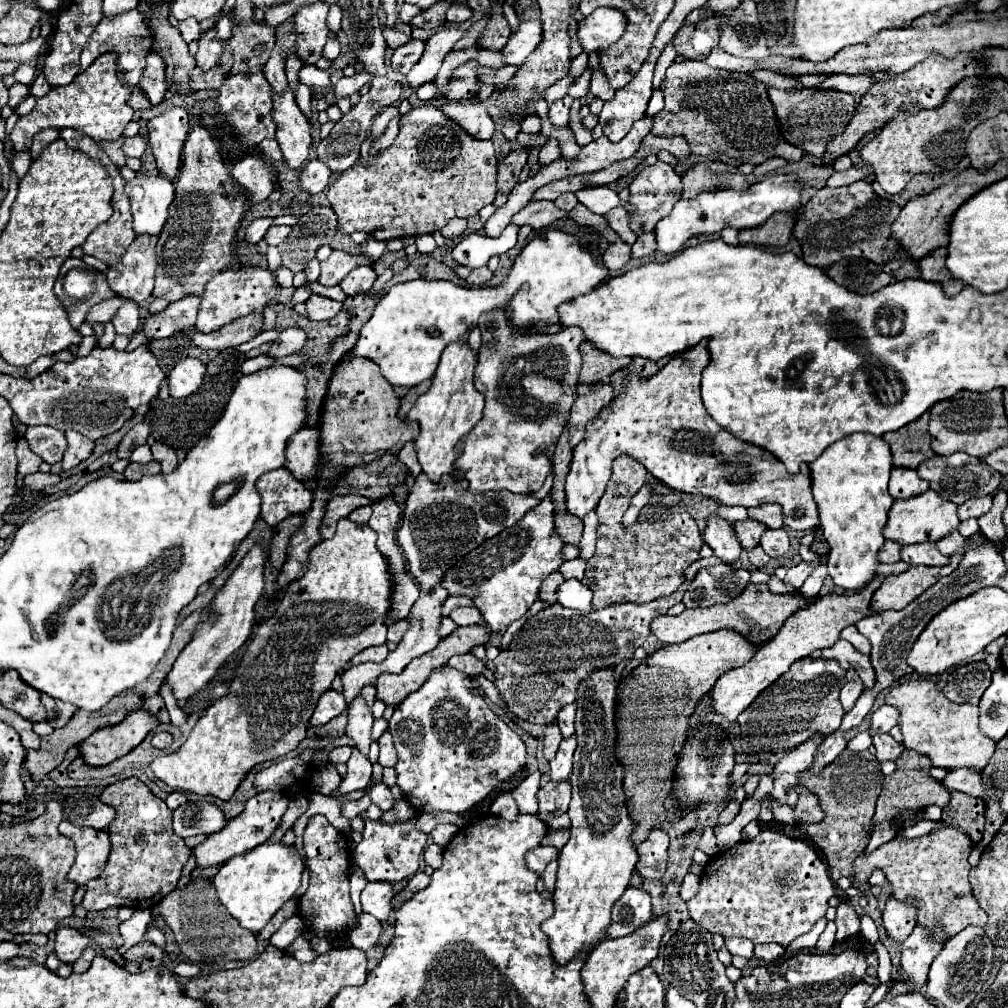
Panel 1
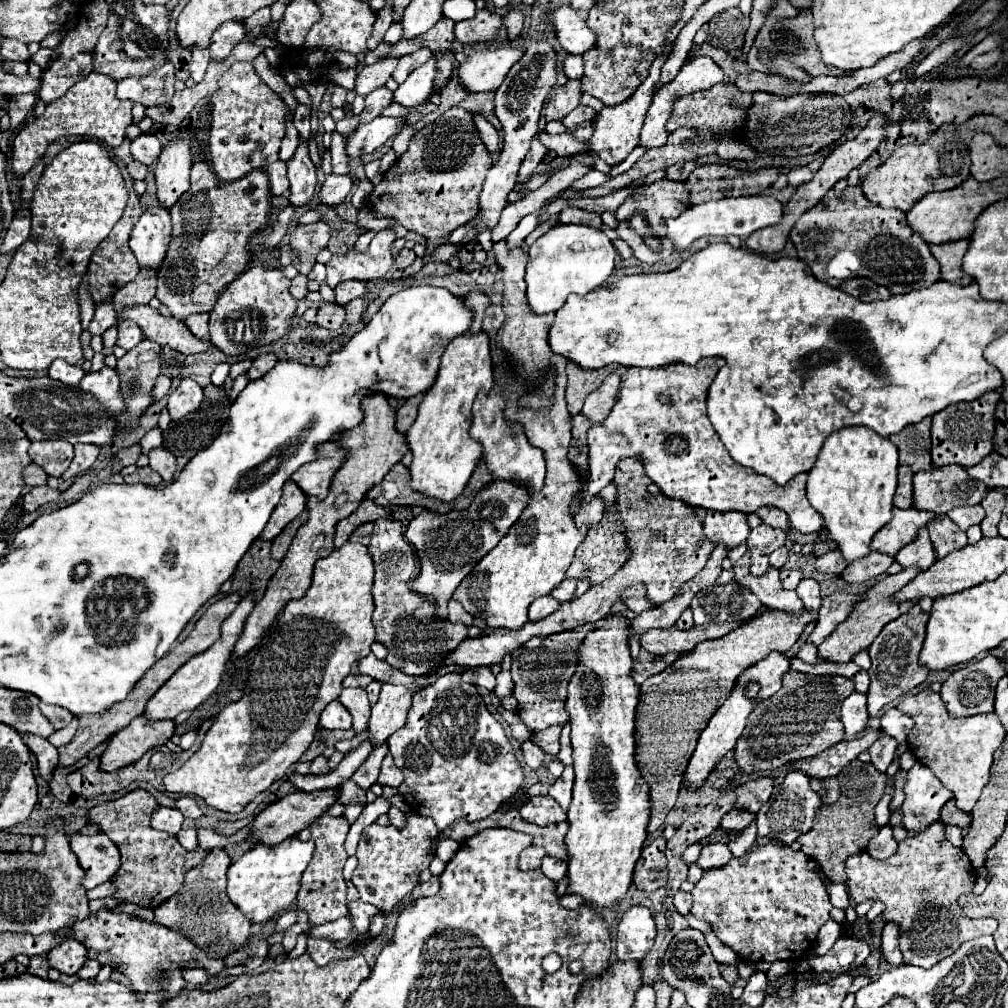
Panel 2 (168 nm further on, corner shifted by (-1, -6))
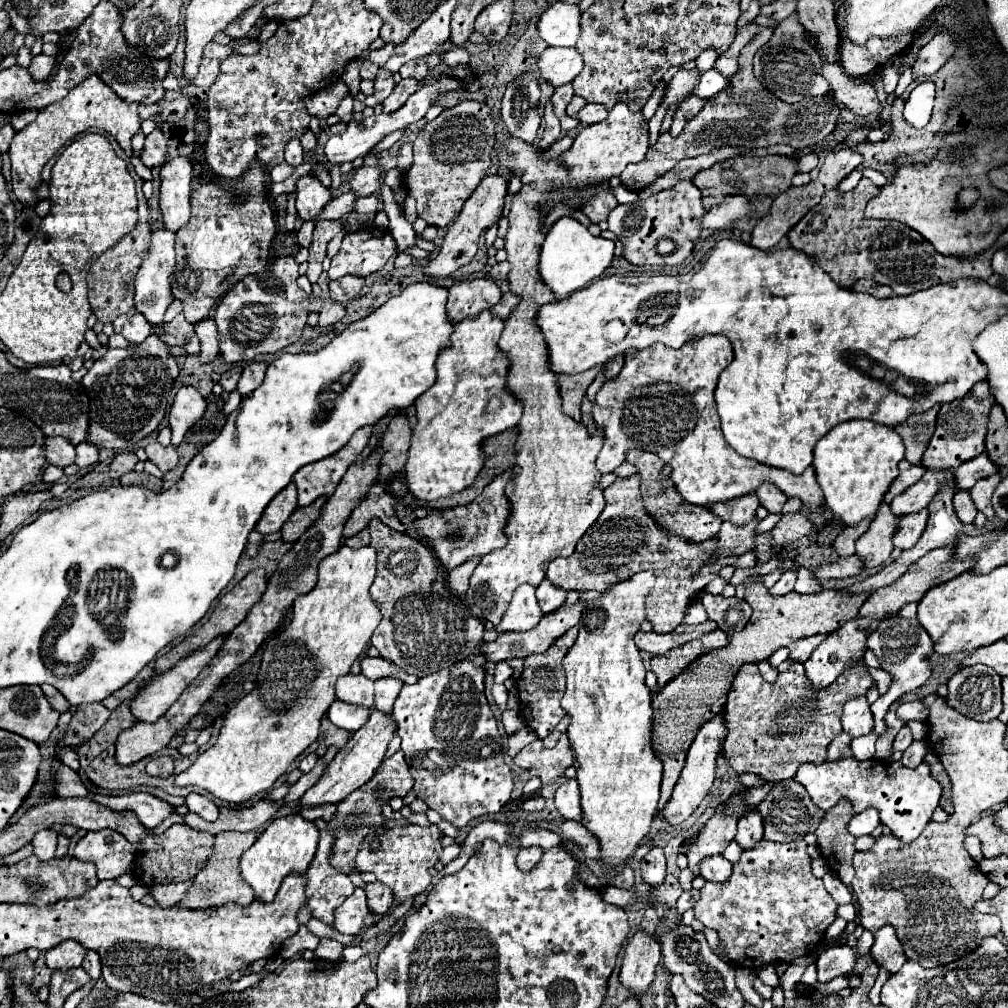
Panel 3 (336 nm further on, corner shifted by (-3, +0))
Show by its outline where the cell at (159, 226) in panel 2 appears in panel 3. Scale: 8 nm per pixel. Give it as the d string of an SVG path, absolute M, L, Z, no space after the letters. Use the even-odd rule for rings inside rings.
M167 228L151 230L151 246L147 248L147 256L143 258L143 264L141 264L141 268L137 272L137 278L135 278L135 306L137 306L137 312L141 312L147 318L147 322L151 322L151 324L159 324L163 320L163 314L165 314L167 306L173 300L171 284L169 284L169 276L175 268L173 240L175 240L175 234Z

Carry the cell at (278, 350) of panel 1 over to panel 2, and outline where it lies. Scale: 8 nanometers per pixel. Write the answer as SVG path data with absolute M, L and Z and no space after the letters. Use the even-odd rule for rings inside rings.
M263 354L257 360L253 360L253 366L247 370L249 380L257 380L257 378L265 376L275 366L275 362L277 362L277 356L275 354Z

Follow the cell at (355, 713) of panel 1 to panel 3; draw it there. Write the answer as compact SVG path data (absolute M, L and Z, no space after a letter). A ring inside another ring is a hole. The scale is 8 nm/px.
M347 674L339 678L335 684L335 692L337 698L347 704L373 708L373 682L367 680L363 674Z

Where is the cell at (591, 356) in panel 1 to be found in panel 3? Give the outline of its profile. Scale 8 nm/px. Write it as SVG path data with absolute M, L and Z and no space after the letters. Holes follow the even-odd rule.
M591 368L585 370L581 374L559 374L557 382L559 382L559 392L563 398L563 412L569 414L575 420L581 420L581 400L585 396L585 390L589 388L589 384L595 380L595 376L599 372L603 372L605 368Z

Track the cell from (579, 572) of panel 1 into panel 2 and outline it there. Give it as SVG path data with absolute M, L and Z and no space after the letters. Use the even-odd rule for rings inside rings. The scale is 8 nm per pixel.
M565 578L555 590L553 590L553 598L557 598L559 602L567 602L573 598L575 594L575 588L577 588L577 580L571 580L571 578Z

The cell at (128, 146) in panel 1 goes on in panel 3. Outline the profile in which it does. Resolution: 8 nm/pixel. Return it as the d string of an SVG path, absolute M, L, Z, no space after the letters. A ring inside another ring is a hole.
M155 128L145 138L145 146L143 146L143 152L141 152L141 160L143 160L145 166L155 168L155 166L165 164L165 152L167 152L167 138L165 138L165 134L159 128Z

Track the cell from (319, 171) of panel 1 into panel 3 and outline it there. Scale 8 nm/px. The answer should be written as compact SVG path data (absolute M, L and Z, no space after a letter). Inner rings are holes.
M363 166L363 168L355 168L349 176L347 176L347 184L349 184L349 190L353 194L357 194L359 198L361 196L371 196L379 186L381 186L381 170L379 168L369 168L369 166Z

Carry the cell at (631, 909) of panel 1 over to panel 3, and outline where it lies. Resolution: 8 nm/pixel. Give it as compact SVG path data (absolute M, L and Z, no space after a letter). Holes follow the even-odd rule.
M639 928L625 948L621 964L621 982L631 988L635 996L645 992L655 978L655 968L661 958L659 942L645 928Z

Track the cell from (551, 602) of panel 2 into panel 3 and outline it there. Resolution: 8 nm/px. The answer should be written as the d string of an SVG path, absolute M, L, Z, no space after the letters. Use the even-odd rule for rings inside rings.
M523 584L515 590L513 600L501 620L501 624L495 628L497 632L517 632L517 630L531 630L541 620L543 612L535 598L535 588L529 584Z

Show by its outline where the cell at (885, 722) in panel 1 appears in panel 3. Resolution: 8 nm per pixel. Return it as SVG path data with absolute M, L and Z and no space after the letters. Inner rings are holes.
M915 700L915 702L905 702L897 708L897 716L903 720L903 722L911 722L911 720L925 720L927 718L927 708L921 700Z

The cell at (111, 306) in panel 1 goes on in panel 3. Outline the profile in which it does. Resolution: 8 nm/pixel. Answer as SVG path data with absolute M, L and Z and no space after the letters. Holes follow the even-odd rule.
M183 314L175 316L171 322L161 322L153 326L155 334L169 346L183 346L187 354L197 354L199 352L199 340L193 330L193 324L185 320Z

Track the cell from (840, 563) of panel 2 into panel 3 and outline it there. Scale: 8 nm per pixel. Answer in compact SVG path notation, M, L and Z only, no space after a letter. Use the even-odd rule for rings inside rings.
M865 518L859 526L855 526L855 528L845 528L845 530L835 538L833 548L835 548L835 552L837 552L839 558L845 558L845 556L853 556L853 554L855 554L855 542L857 542L857 538L869 528L869 522L871 522L871 520L873 520L873 518Z

